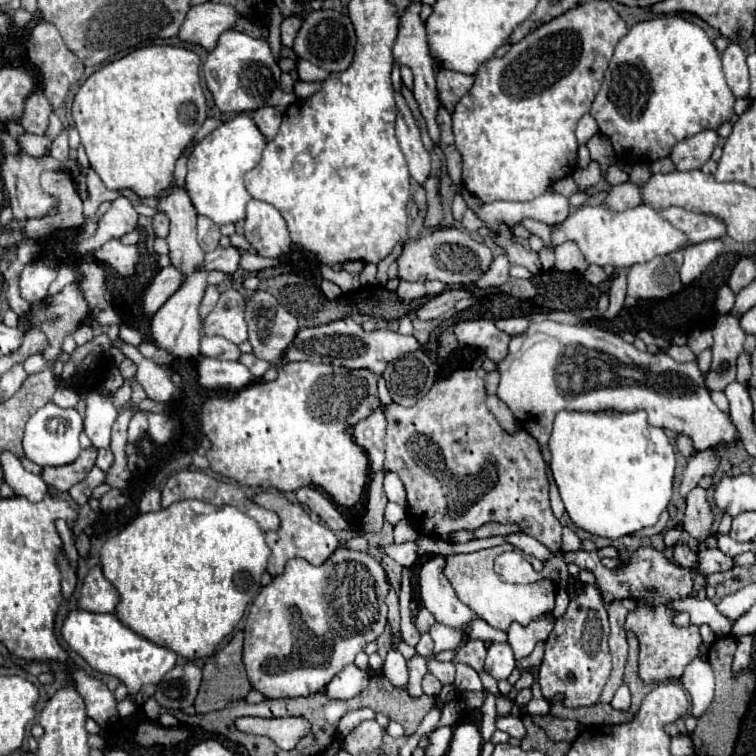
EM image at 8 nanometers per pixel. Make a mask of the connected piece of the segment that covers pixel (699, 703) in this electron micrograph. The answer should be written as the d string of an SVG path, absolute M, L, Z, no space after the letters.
M697 656L685 668L685 674L683 674L681 682L687 688L687 692L691 694L691 704L693 704L691 714L701 716L707 710L707 706L711 704L711 700L713 700L713 688L715 688L713 670L711 670L709 662Z

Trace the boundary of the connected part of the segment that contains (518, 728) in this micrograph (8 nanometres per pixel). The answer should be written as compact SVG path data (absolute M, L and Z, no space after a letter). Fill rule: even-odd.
M503 716L503 718L497 718L497 728L507 732L509 736L513 738L523 738L525 736L525 726L523 726L523 720L521 718L515 718L515 716Z

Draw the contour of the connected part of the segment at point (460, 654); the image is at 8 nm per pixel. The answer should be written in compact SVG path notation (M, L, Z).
M469 640L465 642L457 652L455 652L455 658L453 662L455 664L467 664L471 668L475 668L477 672L483 670L483 662L485 662L485 654L487 654L487 648L485 648L485 642L481 640Z

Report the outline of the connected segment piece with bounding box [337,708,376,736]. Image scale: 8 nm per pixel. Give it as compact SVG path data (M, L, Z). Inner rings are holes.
M361 708L347 713L338 724L338 734L349 734L354 727L365 720L375 719L375 712L370 708Z

